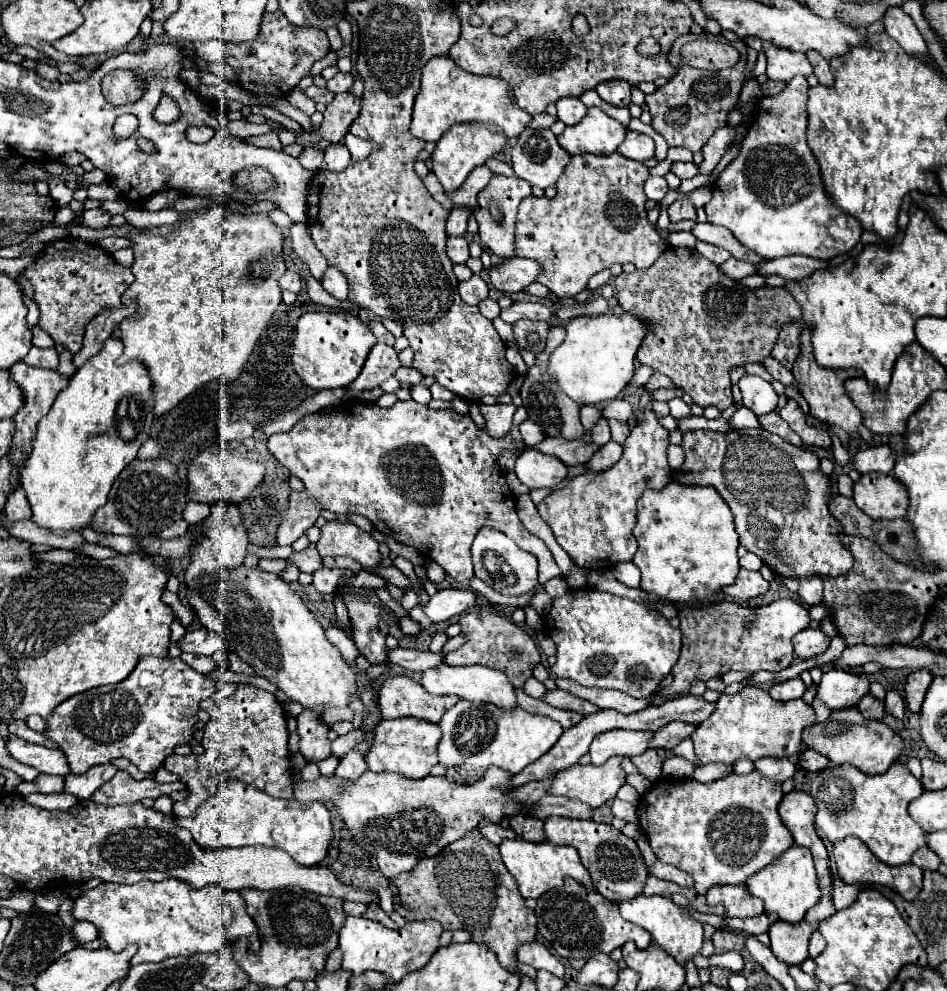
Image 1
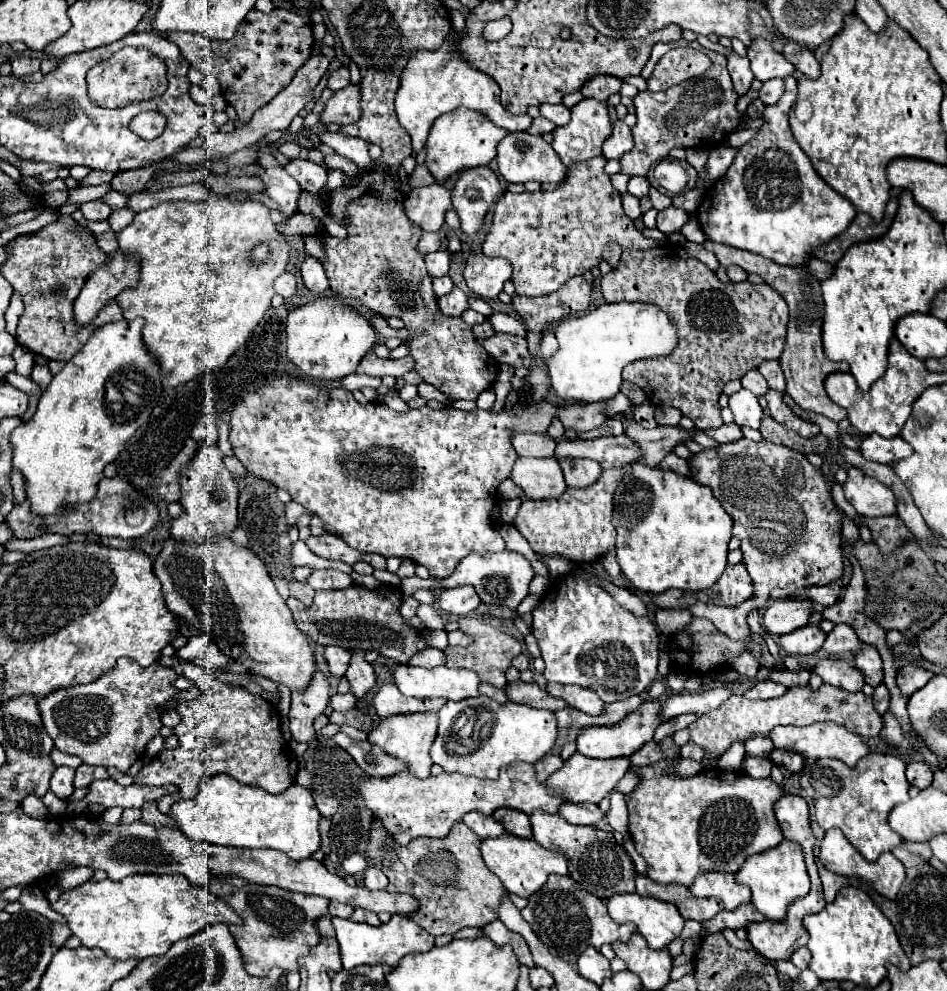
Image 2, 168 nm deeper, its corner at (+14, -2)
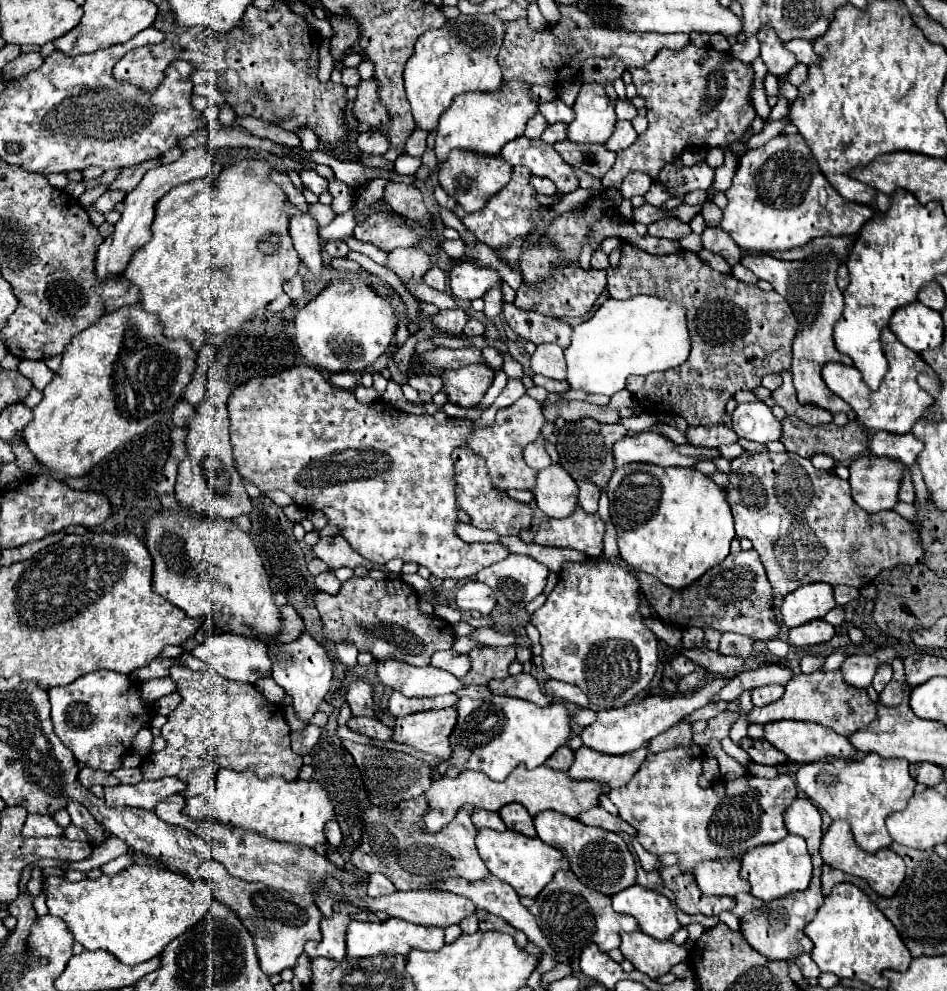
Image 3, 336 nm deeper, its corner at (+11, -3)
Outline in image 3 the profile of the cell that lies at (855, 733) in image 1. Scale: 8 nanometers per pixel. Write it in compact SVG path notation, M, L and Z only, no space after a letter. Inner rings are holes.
M776 720L776 722L768 722L768 726L764 726L764 738L778 748L780 752L784 752L790 760L806 764L806 762L816 762L822 760L826 756L834 756L834 758L854 758L856 750L850 744L850 740L846 736L836 734L834 730L828 730L820 724L812 724L812 722L800 722L800 720Z

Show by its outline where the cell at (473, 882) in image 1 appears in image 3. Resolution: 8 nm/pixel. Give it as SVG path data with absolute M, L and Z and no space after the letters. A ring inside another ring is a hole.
M418 796L414 800L404 800L398 804L390 804L390 806L370 806L364 810L364 818L362 818L362 838L360 844L356 846L356 850L352 850L350 854L350 862L352 866L356 866L360 872L372 874L374 870L382 872L384 876L388 876L394 886L398 890L430 890L430 882L422 882L422 878L448 878L448 876L458 876L458 878L466 878L466 880L482 880L486 878L490 872L484 866L478 850L476 850L475 837L478 833L471 820L472 808L466 806L461 807L454 820L450 824L446 824L440 832L426 832L422 830L422 816L428 810L428 800L426 796Z

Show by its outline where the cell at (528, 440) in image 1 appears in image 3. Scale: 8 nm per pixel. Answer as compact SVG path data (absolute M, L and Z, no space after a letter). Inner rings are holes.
M538 438L538 440L534 440L532 444L526 446L524 460L534 470L544 470L544 468L548 468L552 464L552 460L550 460L546 448L544 448L544 438Z

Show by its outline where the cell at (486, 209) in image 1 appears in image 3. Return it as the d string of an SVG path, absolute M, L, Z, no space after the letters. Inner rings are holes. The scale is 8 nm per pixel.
M452 150L444 162L438 164L438 180L440 186L468 212L480 210L500 188L510 182L512 166L504 162L500 156L474 154L468 150Z

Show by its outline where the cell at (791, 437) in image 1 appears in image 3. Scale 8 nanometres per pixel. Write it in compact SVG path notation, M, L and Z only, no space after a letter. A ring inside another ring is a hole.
M786 416L782 420L782 438L780 442L786 446L788 452L794 452L798 456L806 456L810 458L812 454L828 454L838 462L846 462L852 460L854 456L862 454L868 448L868 436L866 436L866 428L858 422L858 420L850 420L846 426L836 426L834 422L824 424L824 426L810 426L798 418Z

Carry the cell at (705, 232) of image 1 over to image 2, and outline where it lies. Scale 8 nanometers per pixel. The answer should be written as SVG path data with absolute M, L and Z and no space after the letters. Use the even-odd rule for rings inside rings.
M705 241L703 243L705 249L709 249L711 253L717 255L719 263L723 267L727 265L739 265L743 267L747 273L757 273L765 279L767 285L771 285L789 305L789 313L791 313L791 319L789 319L789 325L787 325L787 339L785 339L785 347L783 347L783 353L781 353L781 369L785 373L785 381L787 381L787 387L785 391L793 397L793 401L805 409L805 411L815 411L815 413L821 413L825 417L829 417L831 421L839 423L841 419L847 417L845 409L835 405L829 395L825 393L825 379L827 375L831 373L839 373L839 371L849 371L849 365L845 363L833 363L825 357L823 349L821 349L821 321L823 321L823 301L821 301L821 287L819 287L819 281L809 277L809 271L805 271L805 265L801 267L783 267L783 265L777 265L761 255L753 255L749 251L741 251L741 249L735 249L735 247L729 247L729 245L723 245L723 243L715 243L715 241Z

